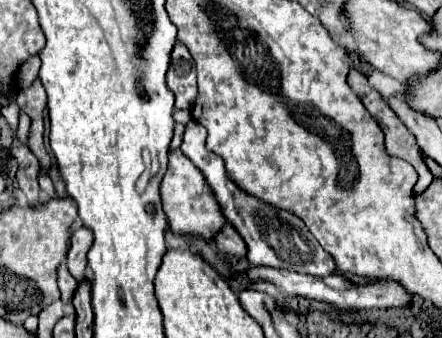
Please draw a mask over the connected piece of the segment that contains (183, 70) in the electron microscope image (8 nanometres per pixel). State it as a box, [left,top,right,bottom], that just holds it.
[166,42,196,108]

